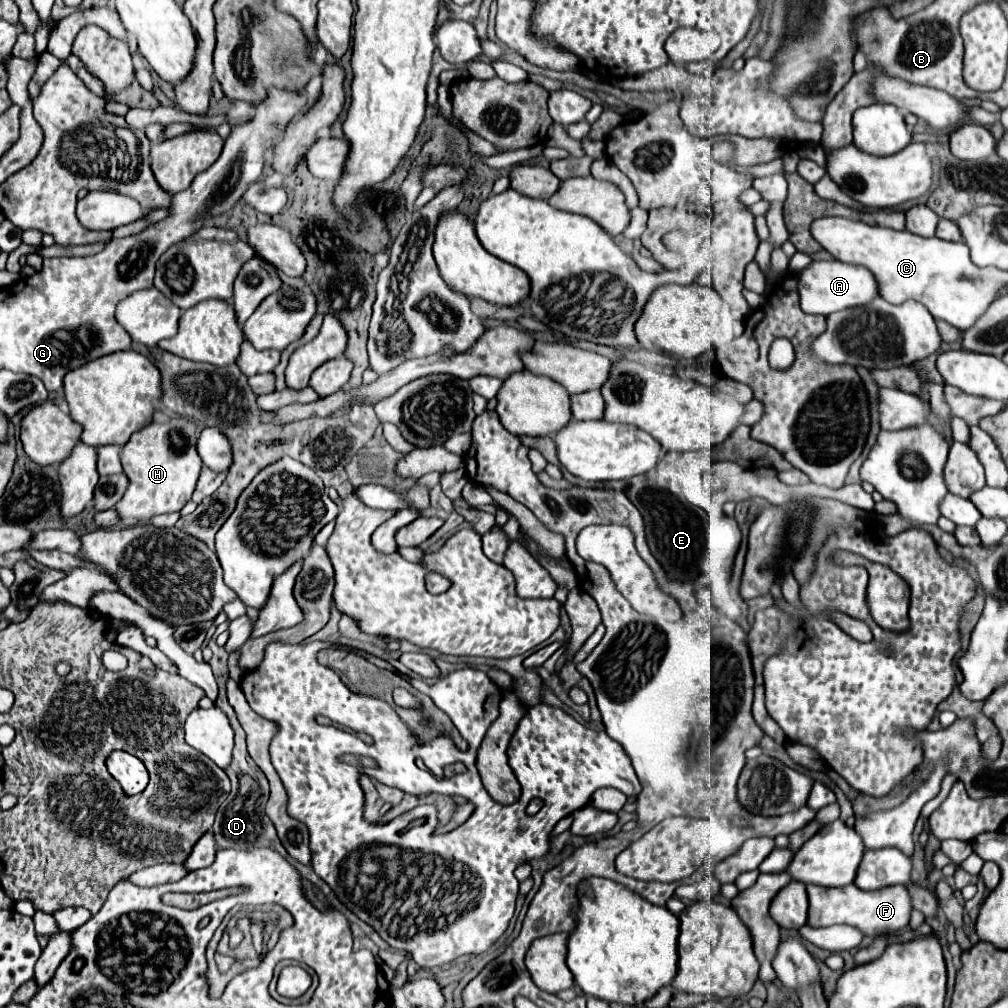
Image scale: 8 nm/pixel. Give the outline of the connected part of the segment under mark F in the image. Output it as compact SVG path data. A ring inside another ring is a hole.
M855 884L843 888L825 888L825 886L807 886L809 896L809 926L833 926L849 924L863 932L863 936L879 936L887 932L903 930L909 924L911 898L905 886L889 886L879 890L859 890Z

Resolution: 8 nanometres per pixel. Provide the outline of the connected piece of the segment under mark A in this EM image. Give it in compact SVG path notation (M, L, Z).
M819 260L811 262L807 268L803 268L799 274L799 298L801 298L801 310L807 314L823 314L829 316L831 312L851 308L851 306L861 306L877 298L877 282L875 276L863 268L863 266L853 266L837 260Z

